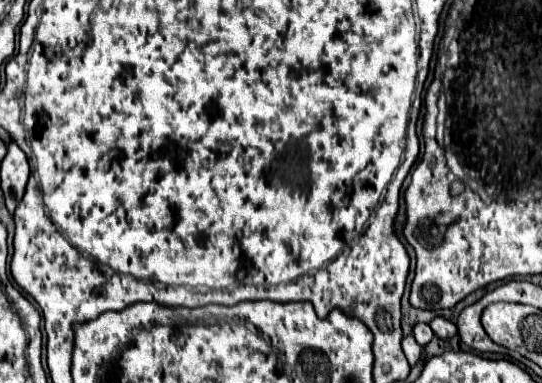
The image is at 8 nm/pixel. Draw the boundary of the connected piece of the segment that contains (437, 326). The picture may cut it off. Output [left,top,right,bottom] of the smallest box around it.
[429,317,457,339]

